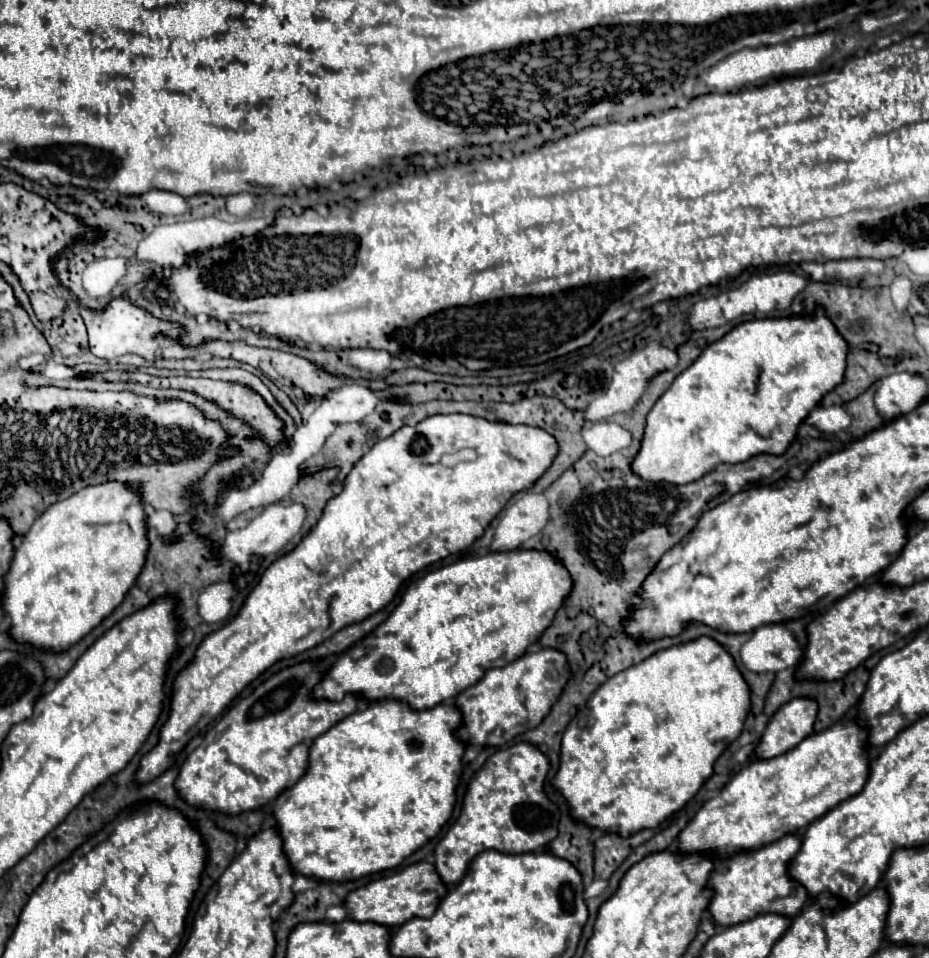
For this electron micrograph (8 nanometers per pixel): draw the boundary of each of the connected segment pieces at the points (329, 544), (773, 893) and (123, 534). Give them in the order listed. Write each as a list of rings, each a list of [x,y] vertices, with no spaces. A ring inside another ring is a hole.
[[[469,414],[429,416],[415,426],[403,426],[385,440],[379,440],[361,460],[355,462],[343,480],[341,494],[327,500],[323,516],[315,528],[297,544],[293,552],[275,560],[261,576],[259,584],[247,596],[239,614],[221,630],[203,638],[193,660],[175,676],[171,710],[159,730],[159,742],[141,756],[133,782],[147,784],[173,766],[177,754],[187,742],[205,730],[259,674],[275,662],[297,656],[319,646],[341,628],[361,622],[385,608],[397,594],[399,586],[433,562],[467,550],[483,536],[489,522],[501,512],[509,498],[533,486],[533,482],[551,466],[557,454],[557,442],[551,434],[533,426],[513,426],[505,422],[487,422]],[[457,450],[475,450],[475,462],[459,462],[449,468],[441,464],[445,454]]]
[[[787,834],[777,842],[771,842],[755,852],[739,852],[723,862],[715,860],[707,888],[713,890],[707,912],[711,914],[717,928],[747,922],[749,918],[761,914],[781,914],[785,918],[795,918],[807,904],[805,888],[787,876],[787,864],[797,854],[801,838],[797,834]]]
[[[121,482],[87,486],[67,500],[55,502],[55,506],[45,510],[23,536],[5,574],[1,604],[5,616],[11,618],[9,636],[15,642],[25,642],[45,652],[69,650],[69,646],[87,636],[121,604],[145,564],[147,546],[143,502],[133,488]]]

